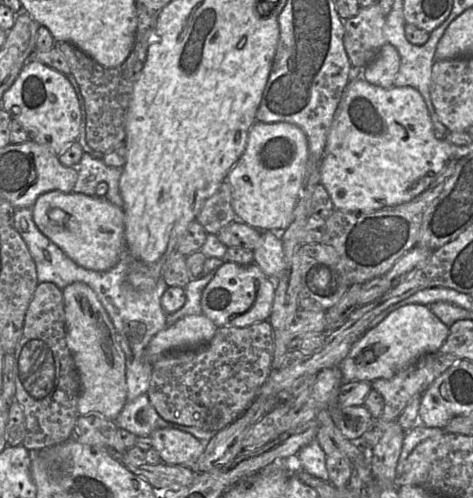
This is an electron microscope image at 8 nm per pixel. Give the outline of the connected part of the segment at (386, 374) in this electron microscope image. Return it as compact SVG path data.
M408 304L392 312L375 327L368 329L352 346L339 365L344 382L391 379L422 356L435 352L446 340L450 328L428 306Z

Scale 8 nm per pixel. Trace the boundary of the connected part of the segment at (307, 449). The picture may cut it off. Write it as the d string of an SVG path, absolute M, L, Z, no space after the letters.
M317 439L304 446L298 455L285 460L288 472L305 470L310 475L328 482L329 476L325 465L326 455Z

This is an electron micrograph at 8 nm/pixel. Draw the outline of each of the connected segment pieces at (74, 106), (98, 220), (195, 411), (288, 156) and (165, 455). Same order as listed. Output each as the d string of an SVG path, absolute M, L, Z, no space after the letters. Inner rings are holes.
M26 62L3 94L1 108L29 133L30 140L48 147L56 155L79 138L81 110L75 89L66 75L42 62Z
M49 191L40 195L31 208L38 229L79 266L107 271L125 250L125 213L105 196Z
M268 321L251 326L220 327L212 340L195 349L164 353L153 365L148 396L158 414L166 421L217 433L234 422L248 408L269 376L274 351L273 329Z
M256 121L249 130L247 144L244 153L238 162L232 167L226 177L226 181L231 187L232 207L236 214L236 219L256 228L260 231L285 230L293 221L293 212L298 200L300 191L303 188L307 177L307 162L309 158L308 139L305 133L296 125L287 122L263 123Z
M160 428L151 435L153 447L166 464L191 468L205 451L205 444L192 434L175 429Z

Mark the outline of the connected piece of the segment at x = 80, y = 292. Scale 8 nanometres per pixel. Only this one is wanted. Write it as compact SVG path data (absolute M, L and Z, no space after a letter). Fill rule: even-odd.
M83 282L63 290L66 342L80 377L78 411L82 416L100 415L115 420L127 403L126 360L117 333L96 293Z

